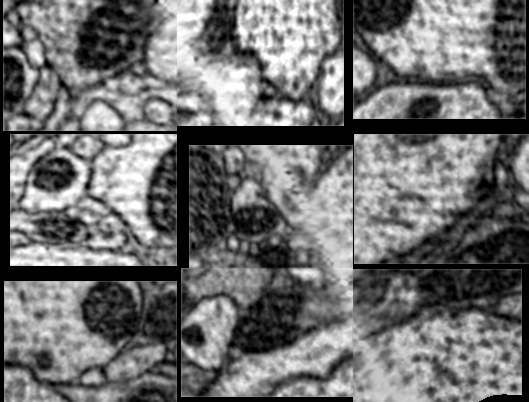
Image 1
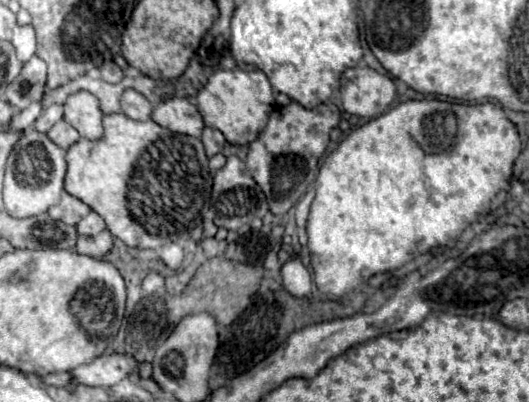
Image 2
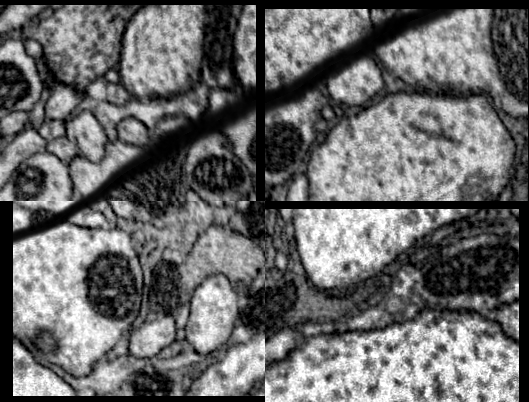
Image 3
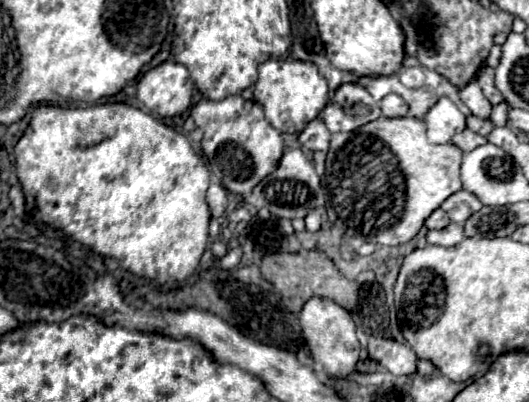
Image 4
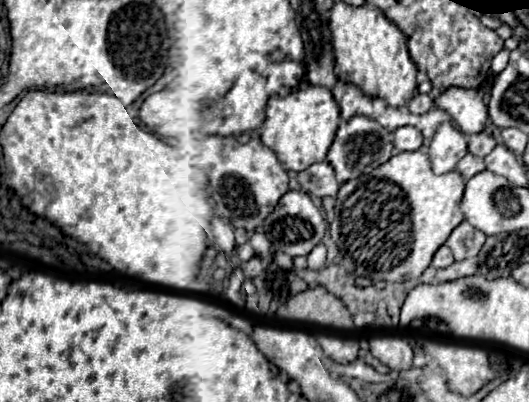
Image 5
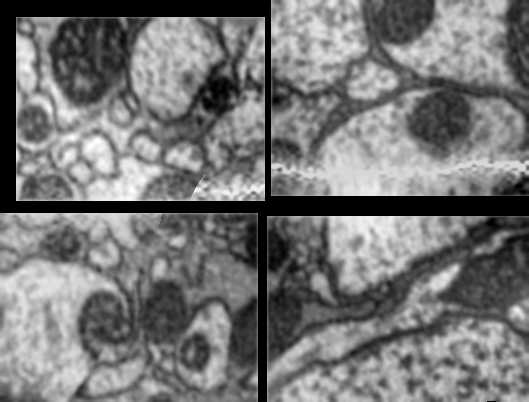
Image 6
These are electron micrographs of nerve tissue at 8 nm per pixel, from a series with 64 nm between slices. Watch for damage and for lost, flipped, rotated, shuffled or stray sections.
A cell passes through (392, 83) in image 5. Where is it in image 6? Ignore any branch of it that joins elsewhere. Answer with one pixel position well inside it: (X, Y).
(172, 57)

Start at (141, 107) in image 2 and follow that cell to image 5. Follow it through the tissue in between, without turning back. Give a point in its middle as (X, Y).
(407, 139)

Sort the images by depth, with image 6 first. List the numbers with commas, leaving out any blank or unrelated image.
6, 2, 1, 4, 3, 5

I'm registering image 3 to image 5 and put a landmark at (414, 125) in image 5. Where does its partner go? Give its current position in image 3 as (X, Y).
(122, 117)

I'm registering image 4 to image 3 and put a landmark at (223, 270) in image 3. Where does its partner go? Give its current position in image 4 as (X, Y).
(310, 288)

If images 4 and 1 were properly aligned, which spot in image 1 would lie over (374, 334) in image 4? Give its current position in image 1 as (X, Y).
(164, 337)

